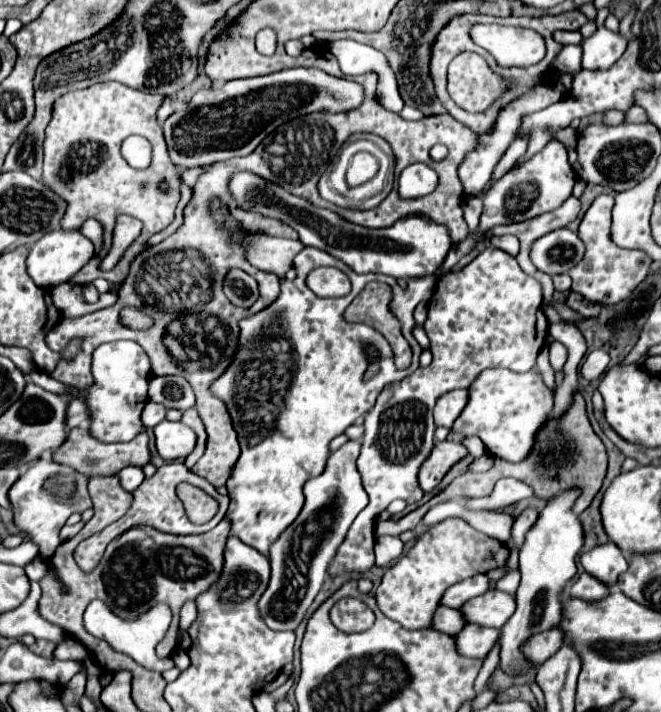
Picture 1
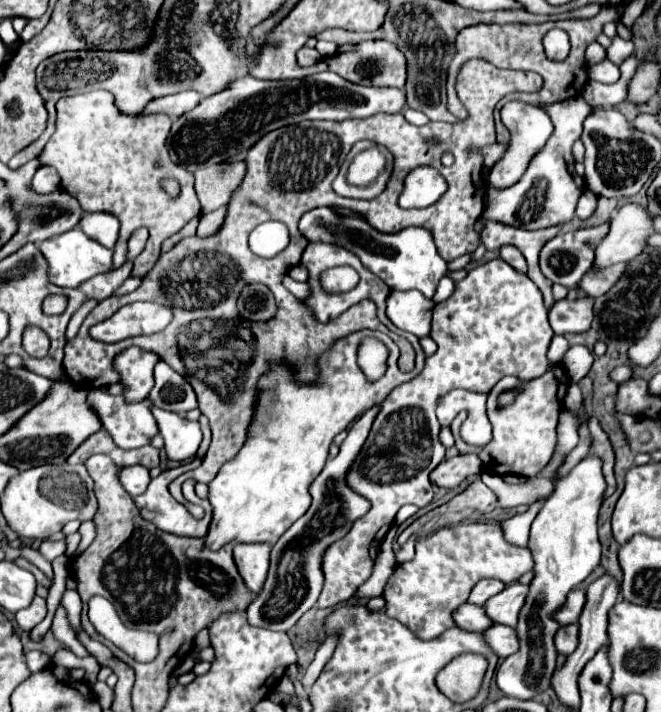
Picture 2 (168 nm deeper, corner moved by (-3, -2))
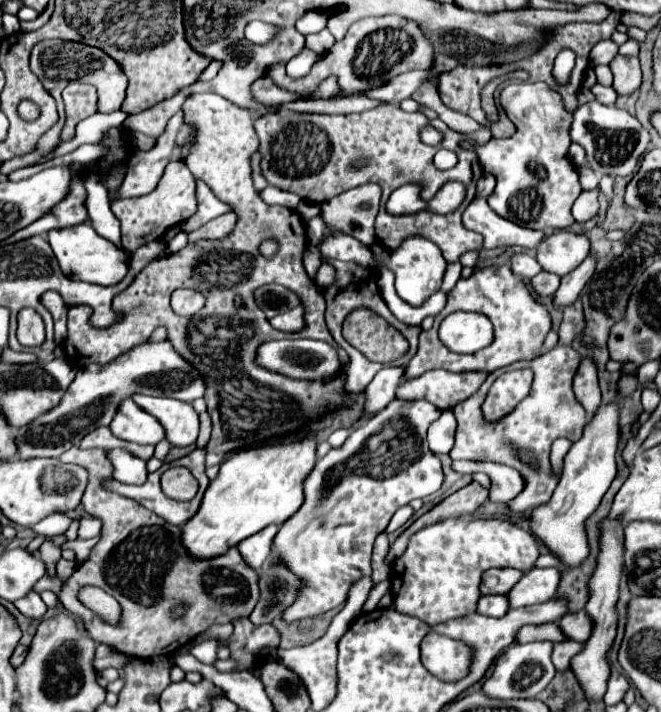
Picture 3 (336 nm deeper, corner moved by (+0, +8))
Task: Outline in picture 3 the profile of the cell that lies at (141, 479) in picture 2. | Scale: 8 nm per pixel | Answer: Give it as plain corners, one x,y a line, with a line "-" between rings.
112,449
108,453
108,459
114,467
112,477
120,483
128,483
128,485
140,485
146,481
148,471
146,471
146,461
134,457
130,451
126,449

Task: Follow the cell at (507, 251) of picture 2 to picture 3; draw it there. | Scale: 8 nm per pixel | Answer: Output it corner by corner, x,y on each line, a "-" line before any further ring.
520,253
520,255
514,255
512,257
512,271
518,277
532,279
534,275
538,275
542,271
542,267
538,265
538,261
534,257
530,257
526,253

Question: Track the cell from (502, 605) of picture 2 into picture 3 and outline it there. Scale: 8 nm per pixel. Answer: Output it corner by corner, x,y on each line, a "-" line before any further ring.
556,567
532,569
524,573
524,577
520,579
520,585
516,585
512,593
508,593
508,599
512,601
512,607
546,603
556,595
560,579
562,579
562,573

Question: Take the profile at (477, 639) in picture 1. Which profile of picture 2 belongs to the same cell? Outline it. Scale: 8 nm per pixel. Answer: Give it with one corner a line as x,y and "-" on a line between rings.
491,625
487,631
481,633
485,643
491,647
491,651
499,657
505,659
511,653
515,653
519,649
519,641
515,635
515,629
511,627
503,627
503,625

